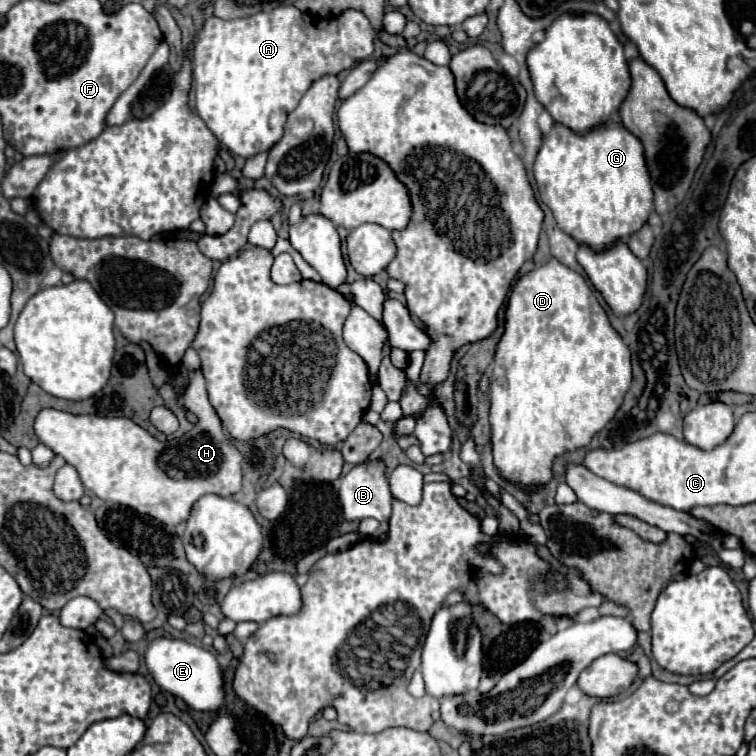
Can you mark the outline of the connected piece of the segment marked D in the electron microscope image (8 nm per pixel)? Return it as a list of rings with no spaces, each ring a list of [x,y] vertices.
[[[549,259],[543,267],[521,277],[509,295],[505,333],[495,351],[489,391],[495,467],[507,481],[521,485],[525,491],[545,485],[553,477],[553,459],[565,451],[589,445],[591,437],[619,411],[629,385],[631,353],[611,325],[605,309],[579,273],[557,259]]]

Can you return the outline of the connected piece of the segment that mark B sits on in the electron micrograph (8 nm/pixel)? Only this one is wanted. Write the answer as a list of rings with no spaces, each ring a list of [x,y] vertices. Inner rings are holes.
[[[371,461],[355,465],[341,477],[339,503],[347,521],[375,517],[385,523],[391,515],[391,491],[385,467]]]

